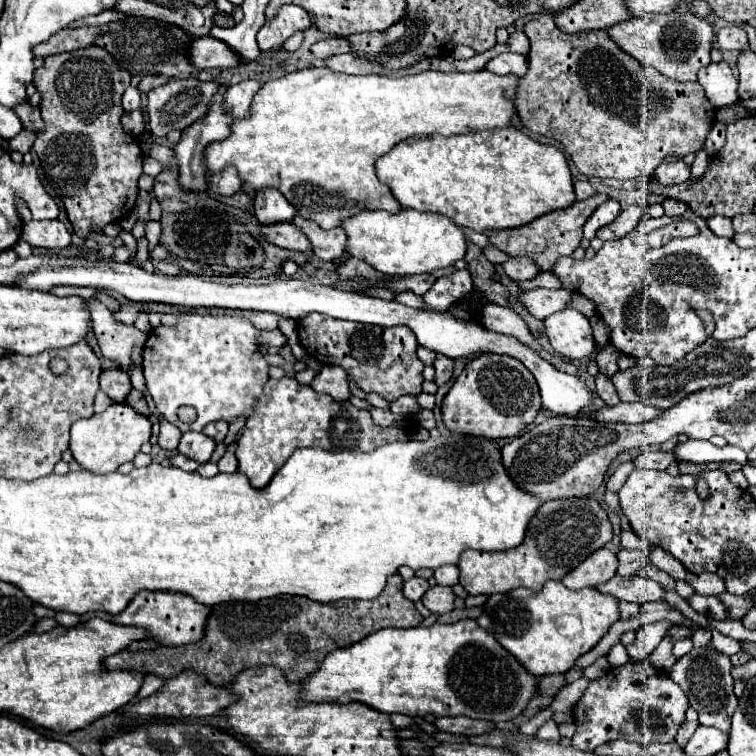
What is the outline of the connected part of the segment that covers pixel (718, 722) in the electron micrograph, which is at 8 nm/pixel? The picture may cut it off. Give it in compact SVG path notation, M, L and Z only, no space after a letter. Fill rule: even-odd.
M696 629L692 633L692 651L686 653L684 657L680 657L672 669L670 669L670 677L672 681L676 681L682 691L688 695L688 701L690 705L698 711L698 717L700 717L700 725L706 725L706 727L716 727L724 733L730 731L730 719L732 719L732 713L738 705L738 699L734 697L732 693L732 675L730 675L730 669L732 669L732 663L730 663L730 657L720 653L720 651L710 651L708 645L710 645L710 631L708 629ZM696 683L702 683L700 685L700 691L694 693L694 685Z

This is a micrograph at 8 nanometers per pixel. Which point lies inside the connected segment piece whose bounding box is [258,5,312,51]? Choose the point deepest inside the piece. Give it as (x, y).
(291, 19)

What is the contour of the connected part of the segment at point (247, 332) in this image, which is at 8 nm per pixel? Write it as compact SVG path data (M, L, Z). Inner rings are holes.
M180 315L176 327L152 329L142 353L142 371L160 415L184 433L202 431L208 423L220 419L232 423L240 415L250 417L270 377L262 347L256 343L258 333L250 321L228 315ZM180 405L194 407L198 419L190 425L180 423L176 417Z

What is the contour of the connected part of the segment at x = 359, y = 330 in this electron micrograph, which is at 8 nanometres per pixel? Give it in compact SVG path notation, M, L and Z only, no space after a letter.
M310 313L298 321L298 337L310 357L326 365L342 367L364 393L378 393L390 403L402 395L422 393L424 363L416 357L418 341L408 327L374 327Z

